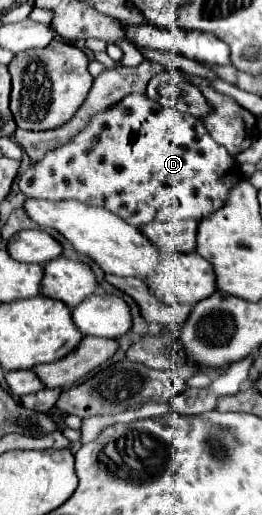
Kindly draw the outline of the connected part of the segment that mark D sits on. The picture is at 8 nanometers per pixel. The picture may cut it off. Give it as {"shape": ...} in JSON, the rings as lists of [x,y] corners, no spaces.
{"shape":[[[129,94],[125,100],[91,116],[89,124],[67,144],[47,150],[41,160],[19,174],[19,190],[27,198],[45,200],[79,200],[89,206],[107,208],[127,224],[141,228],[149,222],[169,220],[203,220],[225,206],[229,192],[241,180],[241,168],[233,156],[217,144],[205,124],[175,108],[165,108],[145,94]]]}

